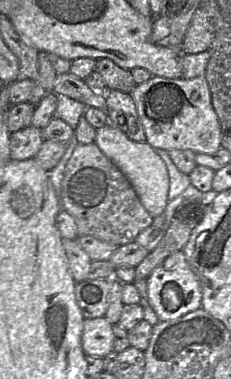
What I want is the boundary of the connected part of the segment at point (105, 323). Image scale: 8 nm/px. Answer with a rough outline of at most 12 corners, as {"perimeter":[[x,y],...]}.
{"perimeter":[[105,317],[84,319],[86,356],[115,354],[113,324]]}

